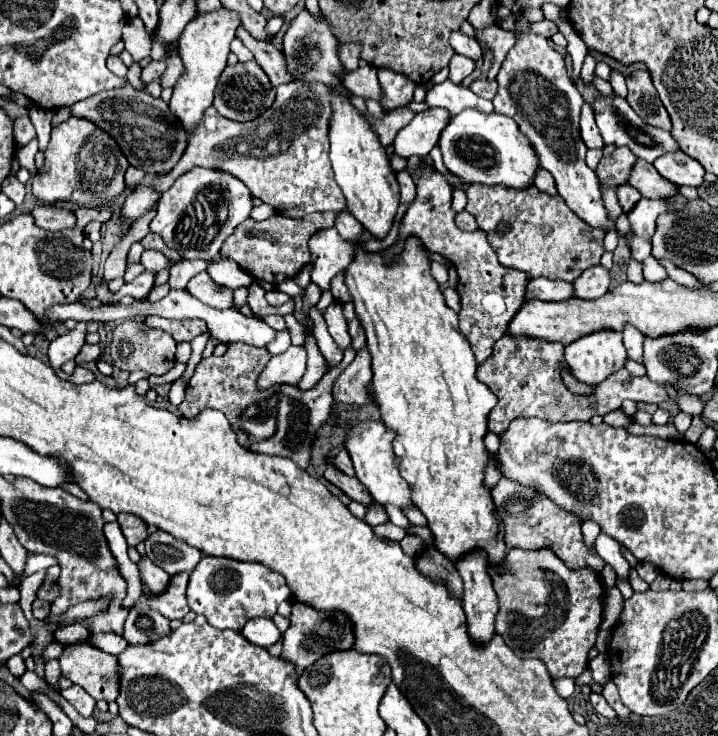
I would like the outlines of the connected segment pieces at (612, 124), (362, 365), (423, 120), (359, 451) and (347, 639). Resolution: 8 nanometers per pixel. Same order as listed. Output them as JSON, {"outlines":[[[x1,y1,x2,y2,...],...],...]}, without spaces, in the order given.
{"outlines":[[[598,92,594,102,592,102,592,108,594,108,594,114,596,114,596,124,600,128,604,144,628,146,638,158,642,158,646,162,654,162,658,156,678,148,678,144,676,144,676,140,672,138,670,132,666,132,662,128,656,128,656,126,644,124,644,120,640,120,640,116,636,116,636,112,628,104,628,100,618,96,618,94,614,94,614,92,608,94,608,96]],[[362,348,354,362,338,376,334,384,334,400,342,404,356,404,364,406,370,404,368,400,368,384,372,382,372,368,370,368,370,352]],[[428,108,424,112,418,112,414,120,398,132,394,140,394,152,404,158,424,158,436,146,436,140,448,120,450,112,446,108]],[[354,422,346,438,346,450,350,452,358,480,368,488,368,492,376,502,392,504,400,510,416,508,412,504,412,486,406,484,406,480,400,476,398,460,396,454,392,452,392,440,394,434,382,422,362,422,362,424]],[[294,602,294,610,290,616,290,628,284,632,284,648,282,658,296,664,298,674,310,664,314,664,320,656,334,652,334,650,348,650,352,648,352,622,346,614,338,610,314,610,306,604]]]}

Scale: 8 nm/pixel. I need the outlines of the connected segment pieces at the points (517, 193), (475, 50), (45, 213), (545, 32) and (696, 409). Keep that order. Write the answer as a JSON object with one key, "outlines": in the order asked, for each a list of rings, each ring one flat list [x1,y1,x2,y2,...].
{"outlines":[[[472,184,466,188,468,206,478,226,488,232,488,240,498,254,502,266,526,272,530,278,562,278,576,280,586,268,600,262,604,254,604,236,600,228,592,228,572,212,562,196,550,196,532,188,488,188]],[[454,32,454,34,450,36,450,44,452,44,452,48,454,48,458,54,464,54,464,56,468,56,468,58,474,60,474,62,482,60,482,46,478,44,478,40,468,38,468,36,464,36,462,32]],[[34,208,32,216,40,228,60,232,64,228,74,228,76,226,76,216,66,210,56,210,56,208]],[[542,20,542,22,534,22,532,26,530,26,530,30,534,32,534,34,542,34,542,36,546,36,546,38,550,38,550,36,554,36,556,32,558,32,558,26,552,20]],[[680,394,678,396,678,406,682,412,688,412,692,416,700,416,702,414,702,402,698,396,686,396,686,394]]]}

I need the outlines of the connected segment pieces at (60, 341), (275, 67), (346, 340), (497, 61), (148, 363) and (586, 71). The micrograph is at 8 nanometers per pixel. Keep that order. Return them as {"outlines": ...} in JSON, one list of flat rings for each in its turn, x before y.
{"outlines":[[[80,322,74,330,50,342,50,348,48,348,50,366,54,370,60,370,68,360,74,360,84,346,84,336,86,336,86,324]],[[238,28,236,36,250,48,250,52,254,54,256,62,260,64,260,68,268,74,270,82,274,86,280,84,288,84,292,82,292,76,288,76,286,72,286,62,284,62,284,54,272,46,272,42,264,42,264,40,256,40,252,38,246,28]],[[338,302,330,304,324,310,324,318,328,324,328,332,334,338,334,342,338,344,338,348,344,352,346,348,350,348,350,334,348,334,348,322,342,316,342,306]],[[492,26,492,28,486,28,484,32,476,32,476,38,482,44,486,44,486,46,490,46,494,50,494,62,492,62,490,72,488,72,488,80,492,82,496,78,496,74,498,74,498,68,500,68,502,60,508,54,508,50,516,44,516,38,518,36,514,32,502,30,500,26]],[[122,322,120,326,114,328,112,332,112,344,110,344,110,356,112,364,124,372,138,372,144,370,148,374,164,376,172,366,174,366,174,352,176,352,176,342,170,334,164,330,152,330,144,322]],[[588,52,588,54,586,54,586,60,584,60,584,66,582,66,582,72,580,72,580,76,582,76,584,82,588,82,588,84,592,82,594,68,596,68,596,60,594,60,594,56]]]}

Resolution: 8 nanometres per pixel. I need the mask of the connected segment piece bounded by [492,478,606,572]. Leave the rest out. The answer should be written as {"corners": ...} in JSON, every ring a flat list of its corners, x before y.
{"corners":[[500,478,500,482,492,490,492,500,496,506,496,514,500,516,504,524,504,542,508,548,534,550,534,548,546,546,546,548,552,548,570,568,592,566,594,570,600,572,602,566,606,564,600,556,592,554,584,546,584,538,580,532,580,520,576,520,574,514,556,506,552,500,548,500,548,496,538,494,534,488]]}

